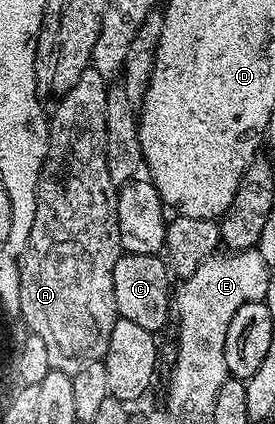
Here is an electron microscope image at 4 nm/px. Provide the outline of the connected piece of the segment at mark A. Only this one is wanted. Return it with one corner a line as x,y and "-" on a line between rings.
89,67
81,74
81,78
77,78
77,83
73,85
73,90
62,93
58,97
59,105
55,108
55,113
52,111
49,116
49,127
45,132
45,139
47,142
47,156
43,159
43,169
39,171
39,181
37,182
37,190
35,191
35,212
31,214
33,218
33,230
29,230
29,238
25,241
21,248
21,263
18,265
17,278
19,278
19,299
17,299
17,305
20,308
22,323
27,323
25,326
27,332
37,334
37,338
42,338
45,342
45,347
49,349
49,362
52,369
60,372
66,372
68,374
74,374
81,366
85,366
89,362
94,360
102,360
103,355
109,350
109,334
113,334
113,326
117,319
117,313
115,310
115,299
113,298
113,266
117,266
117,258
123,252
121,246
121,238
119,237
119,231
117,230
117,198
119,193
117,191
117,185
113,182
113,179
109,176
109,166
105,166
105,102
107,101
107,90
109,87
108,77
97,74
95,68

